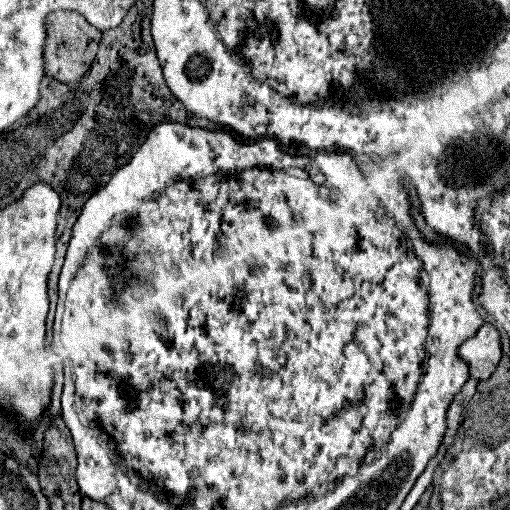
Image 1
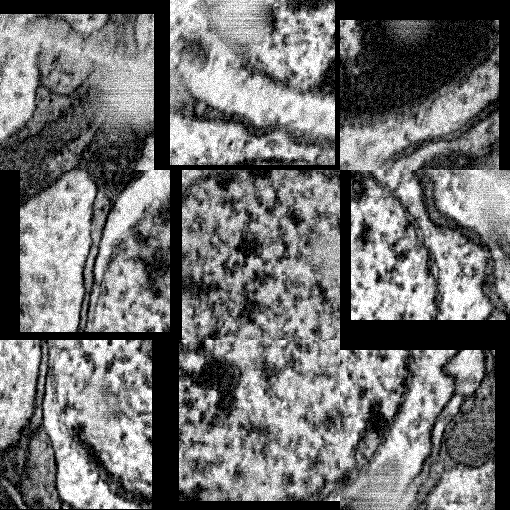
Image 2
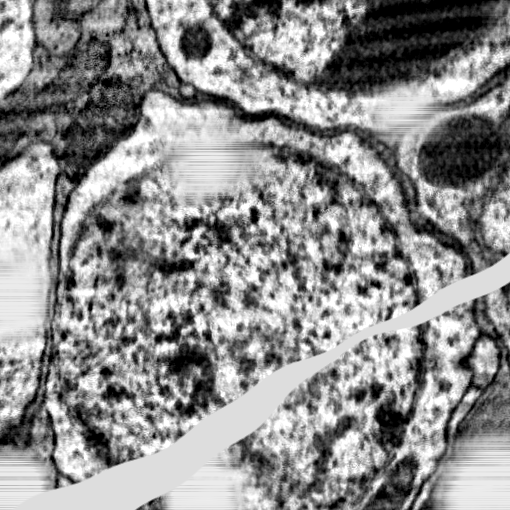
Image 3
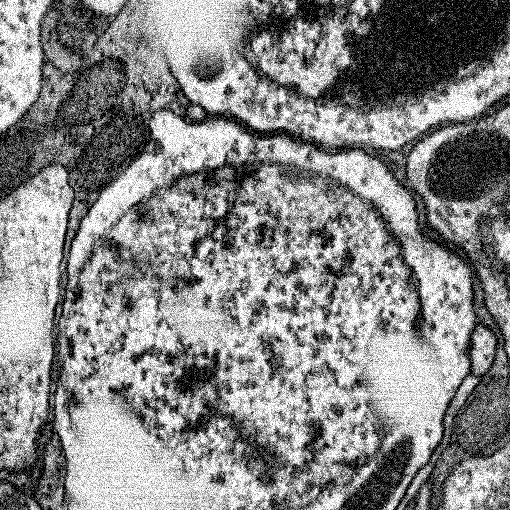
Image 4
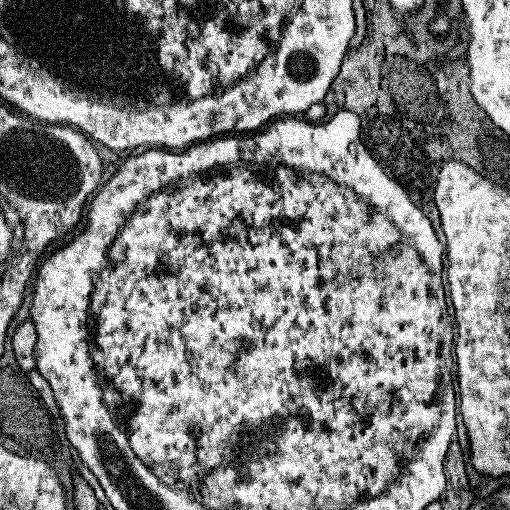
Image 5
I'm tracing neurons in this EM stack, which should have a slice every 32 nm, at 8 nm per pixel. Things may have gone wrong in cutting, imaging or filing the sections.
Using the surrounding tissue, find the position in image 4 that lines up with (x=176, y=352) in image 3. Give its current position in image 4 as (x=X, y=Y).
(x=185, y=371)

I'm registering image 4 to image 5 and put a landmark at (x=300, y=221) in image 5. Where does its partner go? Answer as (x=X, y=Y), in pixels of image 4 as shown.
(x=209, y=221)

